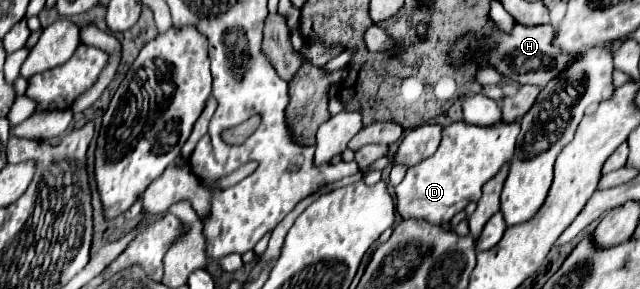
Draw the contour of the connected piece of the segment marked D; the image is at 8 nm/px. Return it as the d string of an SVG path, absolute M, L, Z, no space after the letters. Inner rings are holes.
M452 122L442 130L442 142L438 150L426 158L424 162L410 166L404 180L396 186L396 210L400 212L402 218L424 218L430 224L448 224L452 216L460 210L466 208L468 202L478 202L482 194L482 184L490 180L504 162L508 162L514 154L514 144L516 136L520 132L518 122L496 122L492 126L474 126L468 122Z

